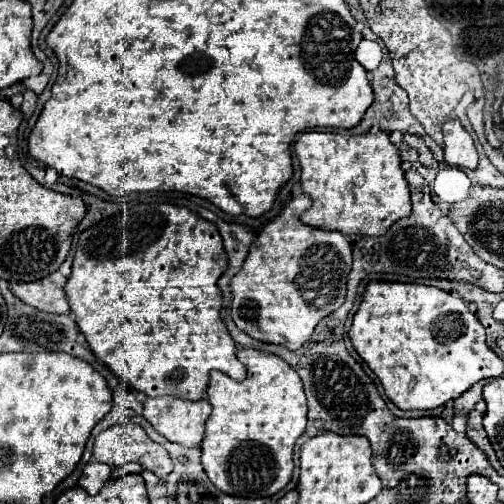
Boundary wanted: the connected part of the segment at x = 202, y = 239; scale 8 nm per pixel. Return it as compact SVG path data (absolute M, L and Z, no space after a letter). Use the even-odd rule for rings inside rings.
M140 203L128 211L116 213L96 225L92 225L90 229L82 231L78 237L78 245L76 245L76 255L74 255L74 263L72 263L72 275L68 277L66 283L66 297L70 303L70 309L76 317L76 325L80 327L80 331L84 333L90 349L96 353L96 357L100 357L108 367L114 369L114 373L124 379L130 387L150 395L150 397L158 397L158 395L172 395L172 397L182 397L182 399L190 399L190 401L198 401L204 397L206 393L206 385L208 385L208 373L212 369L218 369L226 375L230 375L232 379L244 379L246 369L244 363L238 361L236 357L236 343L232 341L230 333L226 331L226 325L220 319L220 307L222 307L222 297L220 291L216 287L218 277L222 275L222 271L228 265L228 257L224 253L222 247L222 237L216 229L214 223L202 219L198 213L186 209L186 207L178 207L178 205L170 205L170 203Z

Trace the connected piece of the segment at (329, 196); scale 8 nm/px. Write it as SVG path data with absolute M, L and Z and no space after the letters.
M304 131L294 143L302 169L302 189L310 195L312 207L300 221L334 229L340 233L384 235L392 223L410 215L410 189L400 169L400 155L386 131L368 131L344 137L340 133Z

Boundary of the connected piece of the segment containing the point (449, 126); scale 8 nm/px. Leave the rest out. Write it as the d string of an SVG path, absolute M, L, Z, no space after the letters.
M448 119L442 127L444 133L444 161L458 169L476 169L478 155L472 137L458 119Z

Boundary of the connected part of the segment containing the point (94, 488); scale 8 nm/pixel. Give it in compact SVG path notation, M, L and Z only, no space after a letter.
M90 461L90 463L86 463L78 483L84 491L88 491L90 495L96 495L102 489L102 485L108 481L108 477L110 477L110 465Z

